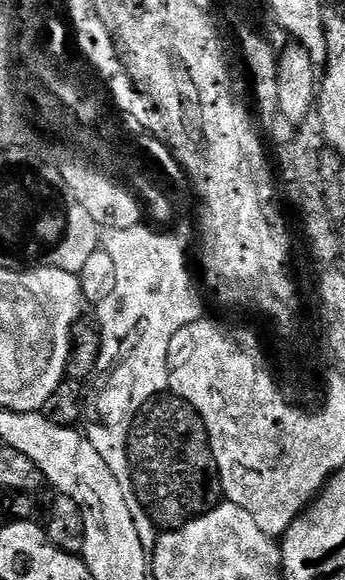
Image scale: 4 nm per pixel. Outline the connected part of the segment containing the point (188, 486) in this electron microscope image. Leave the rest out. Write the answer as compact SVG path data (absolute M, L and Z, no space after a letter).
M159 398L148 404L131 423L131 432L127 435L127 466L131 470L133 495L139 499L139 504L155 523L156 529L174 530L182 528L196 516L211 511L216 499L215 492L217 496L217 473L203 421L182 403L170 404L163 399L167 398Z

